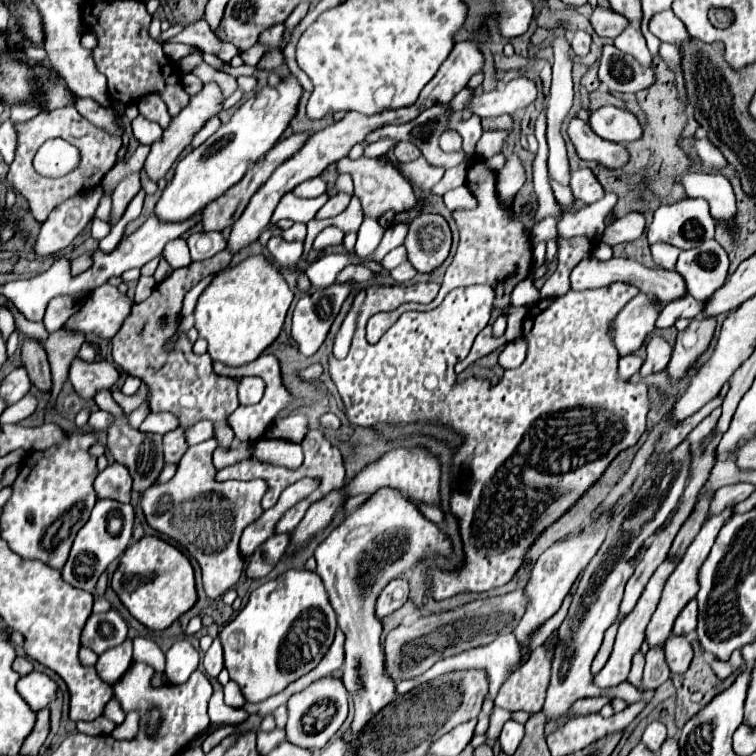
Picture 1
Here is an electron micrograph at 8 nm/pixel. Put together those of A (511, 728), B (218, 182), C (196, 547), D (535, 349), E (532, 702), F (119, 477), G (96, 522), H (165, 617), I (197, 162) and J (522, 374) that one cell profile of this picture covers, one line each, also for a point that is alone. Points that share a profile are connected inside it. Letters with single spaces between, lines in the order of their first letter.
A
B I
C
D J
E
F
G
H

